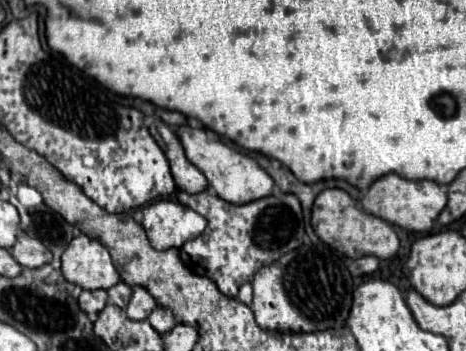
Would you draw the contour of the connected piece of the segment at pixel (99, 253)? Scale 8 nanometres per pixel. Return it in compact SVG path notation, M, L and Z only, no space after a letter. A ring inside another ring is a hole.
M79 234L71 240L61 256L61 262L63 276L83 290L107 290L119 282L119 272L109 250L99 240L85 234Z

